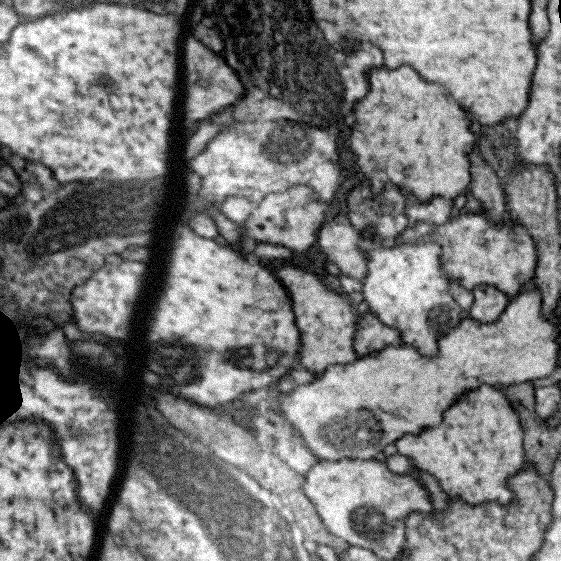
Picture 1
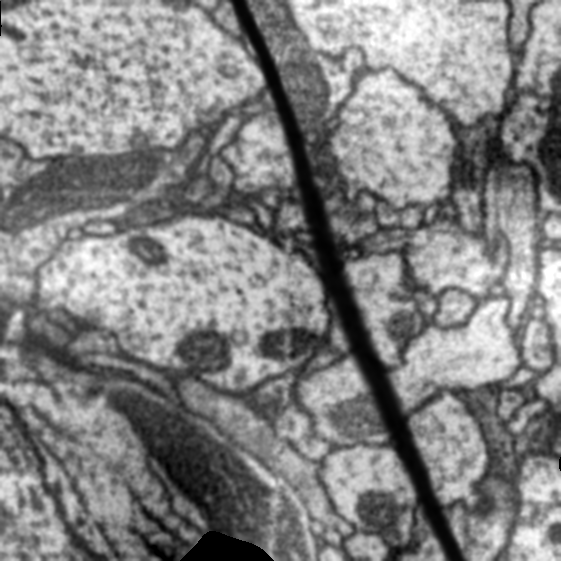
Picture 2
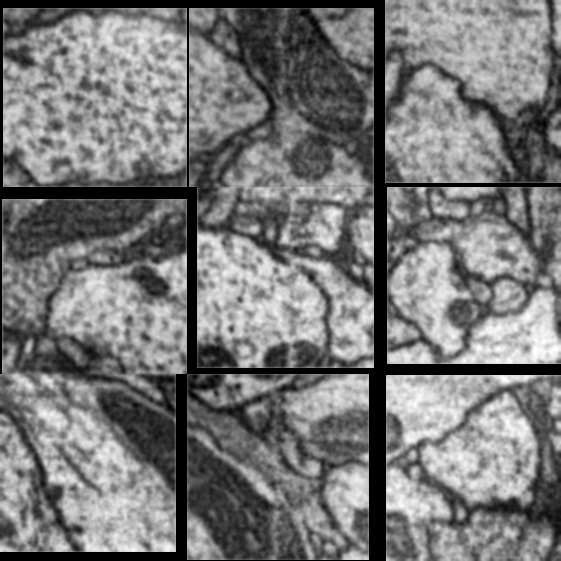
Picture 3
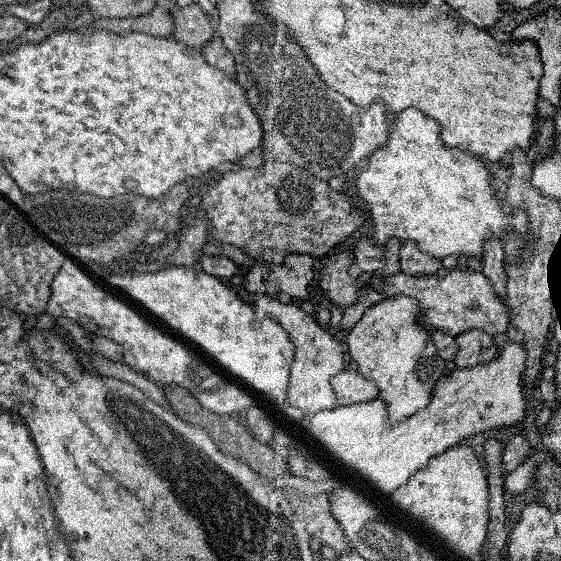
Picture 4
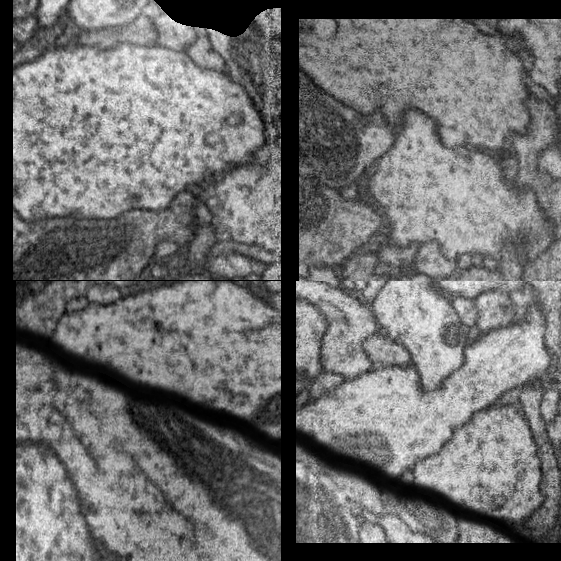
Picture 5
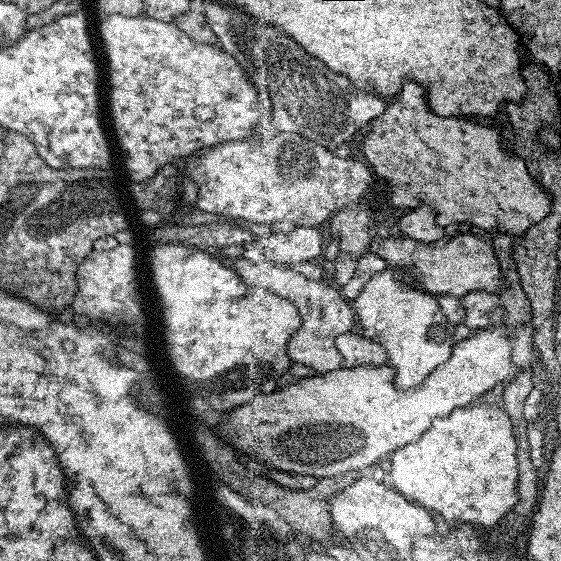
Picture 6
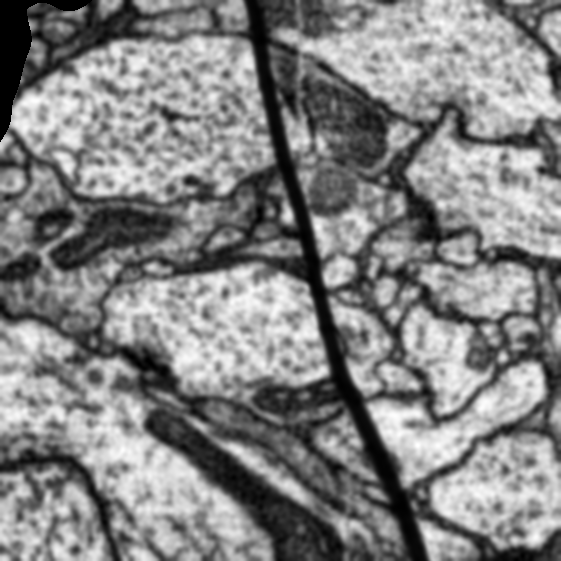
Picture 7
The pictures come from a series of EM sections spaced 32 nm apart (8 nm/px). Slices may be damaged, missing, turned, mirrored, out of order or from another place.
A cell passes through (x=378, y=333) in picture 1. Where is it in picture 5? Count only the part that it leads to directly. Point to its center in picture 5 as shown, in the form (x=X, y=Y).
(x=382, y=353)

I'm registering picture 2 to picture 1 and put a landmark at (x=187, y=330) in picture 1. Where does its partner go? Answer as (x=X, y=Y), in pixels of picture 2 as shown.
(x=224, y=316)

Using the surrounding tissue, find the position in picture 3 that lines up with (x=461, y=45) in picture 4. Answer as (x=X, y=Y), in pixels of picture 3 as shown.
(x=471, y=3)

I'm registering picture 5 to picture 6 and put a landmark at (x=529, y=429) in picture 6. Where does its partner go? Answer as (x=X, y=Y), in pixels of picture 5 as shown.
(x=548, y=429)

